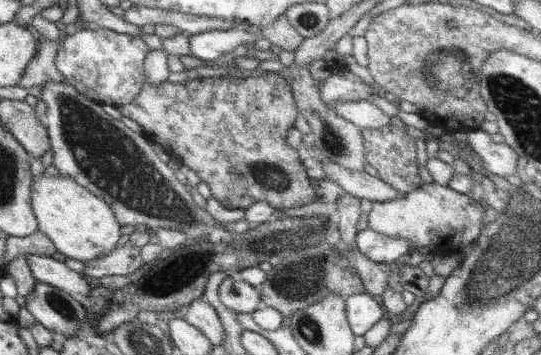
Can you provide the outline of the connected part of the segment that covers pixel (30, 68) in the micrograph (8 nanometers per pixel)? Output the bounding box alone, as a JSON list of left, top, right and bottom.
[17,17,95,87]

